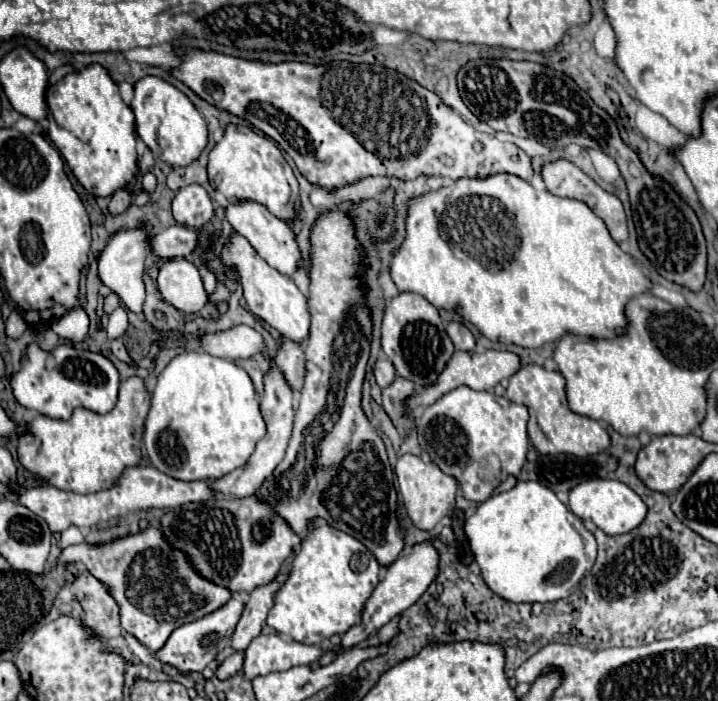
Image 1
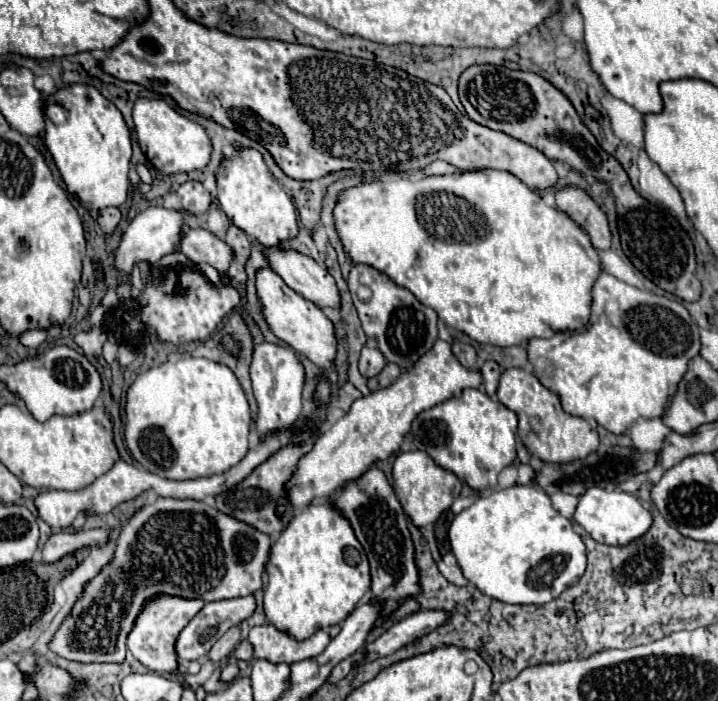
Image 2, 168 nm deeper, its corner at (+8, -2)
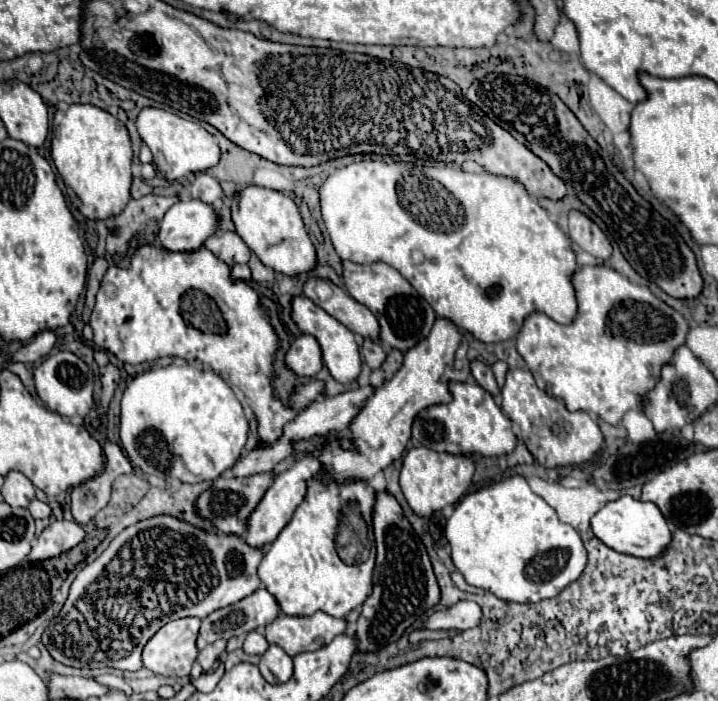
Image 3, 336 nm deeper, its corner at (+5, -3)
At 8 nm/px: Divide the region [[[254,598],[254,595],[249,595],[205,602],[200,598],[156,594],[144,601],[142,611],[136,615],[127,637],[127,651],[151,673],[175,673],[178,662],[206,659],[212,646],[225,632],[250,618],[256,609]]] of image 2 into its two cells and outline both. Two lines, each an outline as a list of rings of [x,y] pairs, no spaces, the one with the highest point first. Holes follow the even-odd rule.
[[[156,594],[144,601],[143,609],[136,615],[132,631],[127,637],[127,651],[151,673],[175,673],[177,657],[175,642],[179,632],[202,610],[207,602],[200,598],[186,598]]]
[[[254,595],[244,596],[241,598],[232,598],[207,602],[202,610],[188,622],[187,626],[179,632],[175,642],[175,653],[178,662],[187,662],[206,659],[208,652],[217,640],[222,638],[232,627],[239,627],[242,622],[252,616],[256,609]]]

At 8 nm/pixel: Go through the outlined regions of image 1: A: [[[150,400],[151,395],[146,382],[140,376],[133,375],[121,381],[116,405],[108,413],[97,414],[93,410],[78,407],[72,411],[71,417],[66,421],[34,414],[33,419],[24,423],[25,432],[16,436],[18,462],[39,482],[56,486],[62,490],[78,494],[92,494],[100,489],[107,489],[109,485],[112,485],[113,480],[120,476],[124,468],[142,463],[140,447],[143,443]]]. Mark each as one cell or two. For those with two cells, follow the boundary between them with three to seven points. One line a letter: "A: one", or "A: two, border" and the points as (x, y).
A: one

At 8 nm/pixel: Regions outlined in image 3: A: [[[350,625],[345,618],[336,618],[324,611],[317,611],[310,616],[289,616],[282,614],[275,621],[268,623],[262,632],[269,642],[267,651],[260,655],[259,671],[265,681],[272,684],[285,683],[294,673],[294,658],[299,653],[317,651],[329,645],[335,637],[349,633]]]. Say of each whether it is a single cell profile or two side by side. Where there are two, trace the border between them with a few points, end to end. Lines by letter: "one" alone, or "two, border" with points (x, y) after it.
A: two, border (269, 644), (278, 644), (293, 658)

